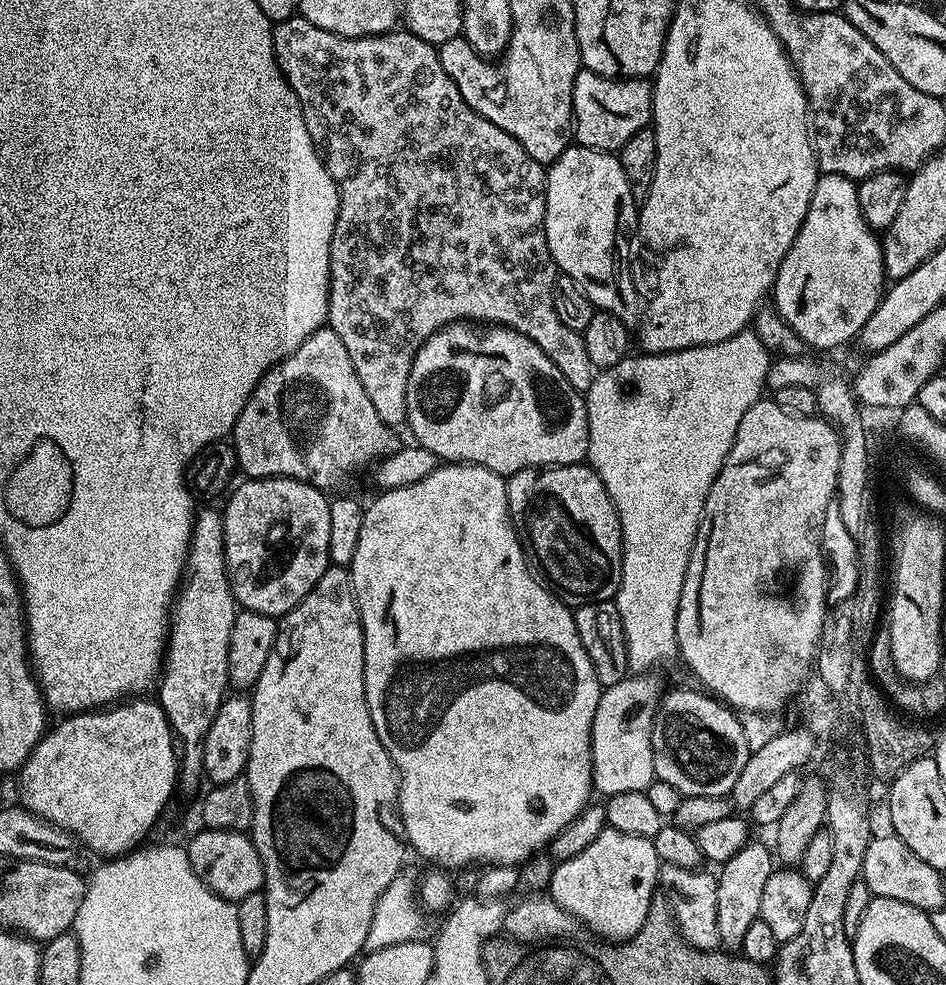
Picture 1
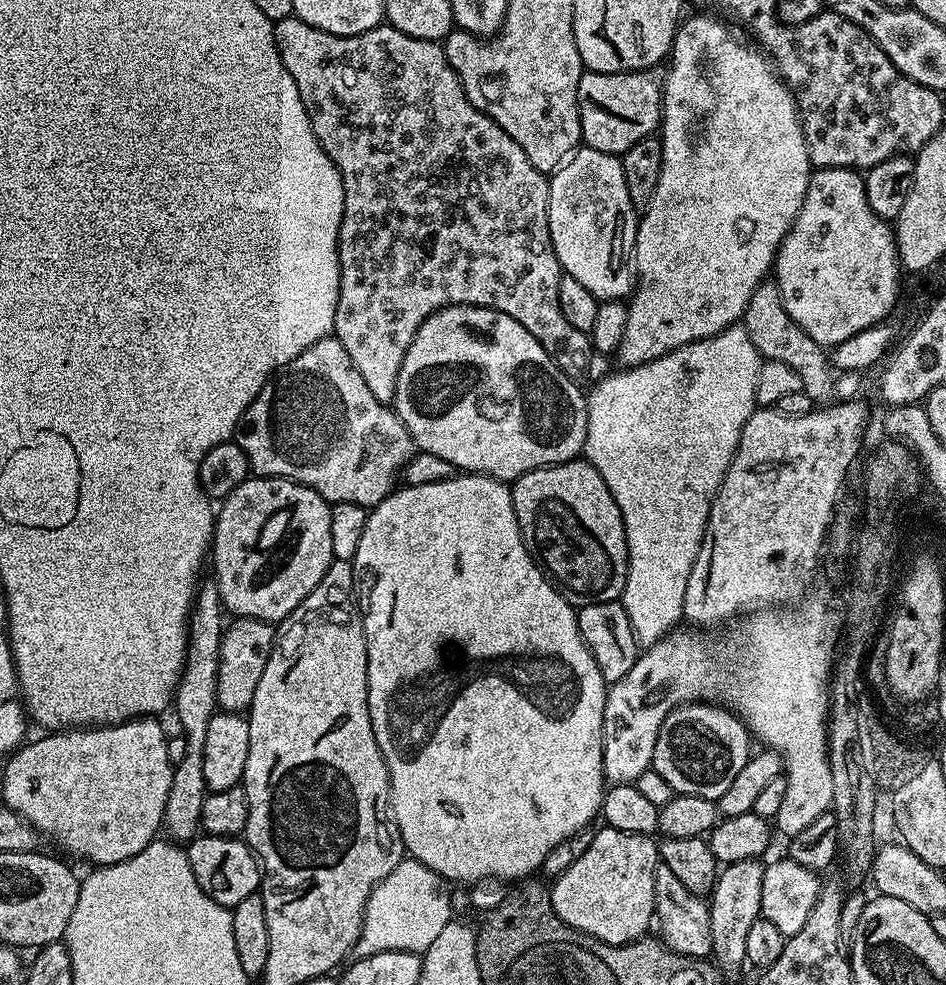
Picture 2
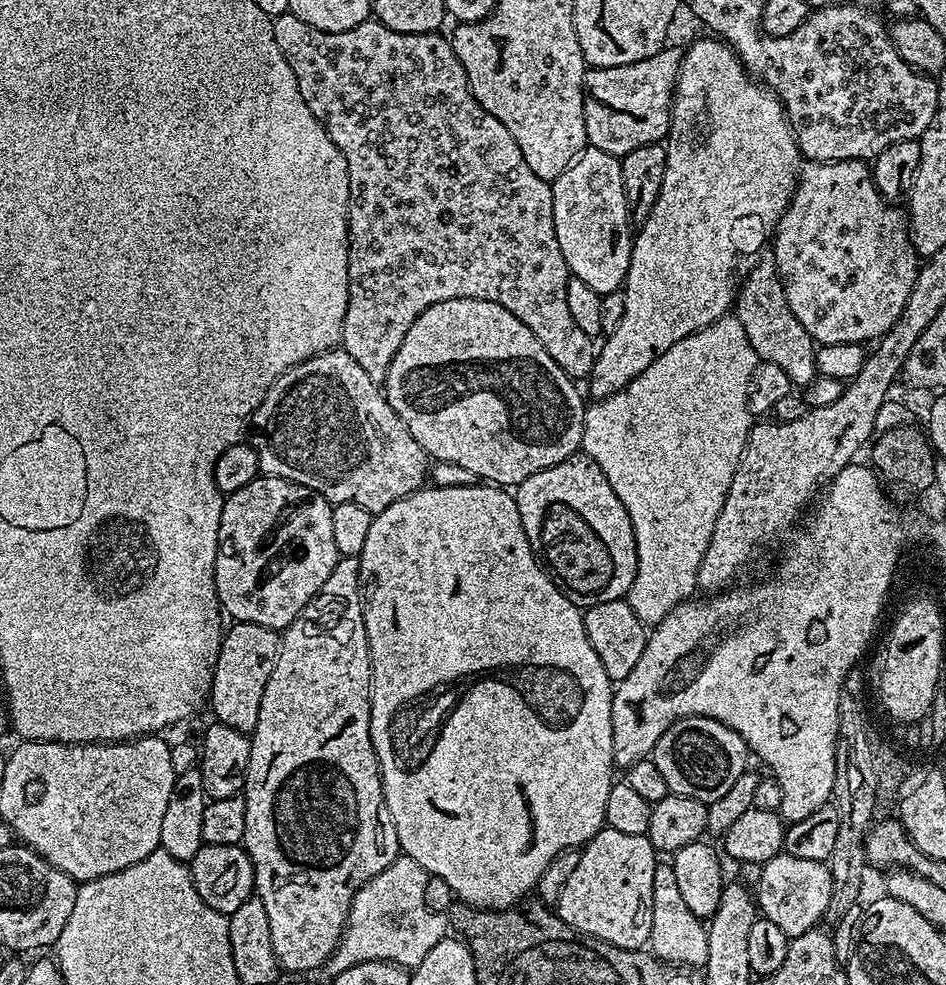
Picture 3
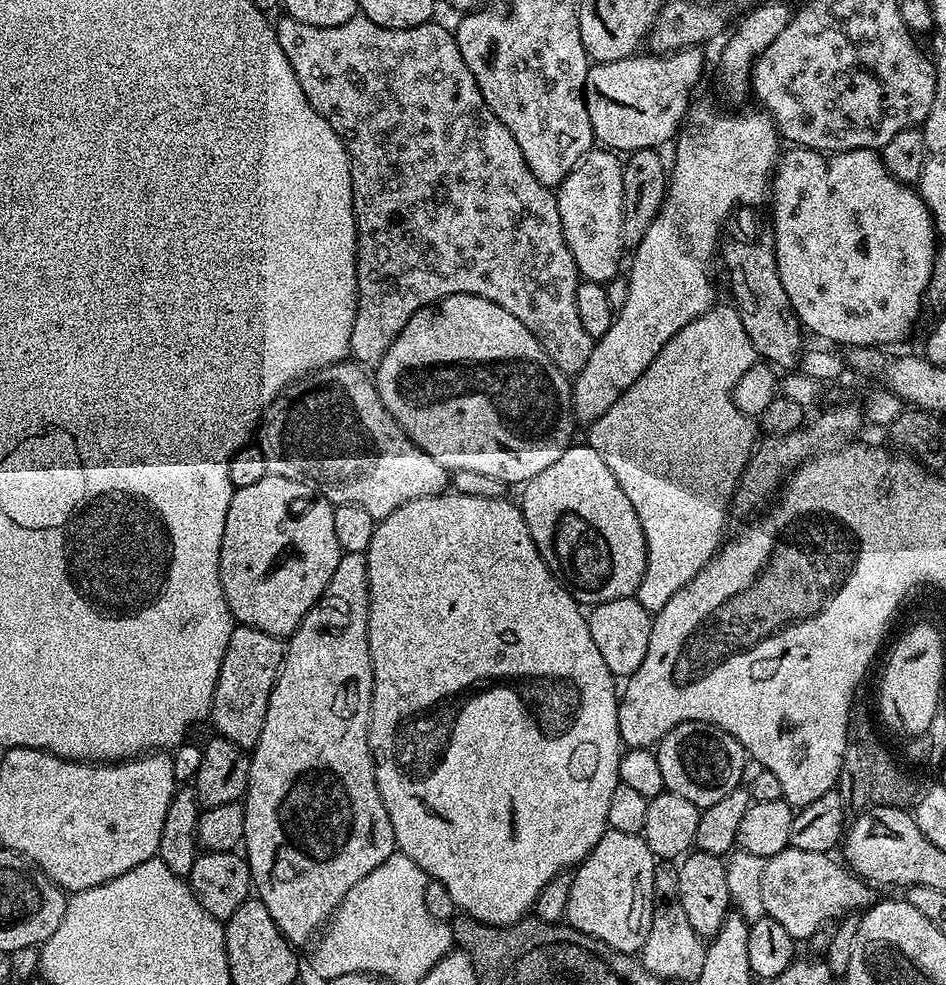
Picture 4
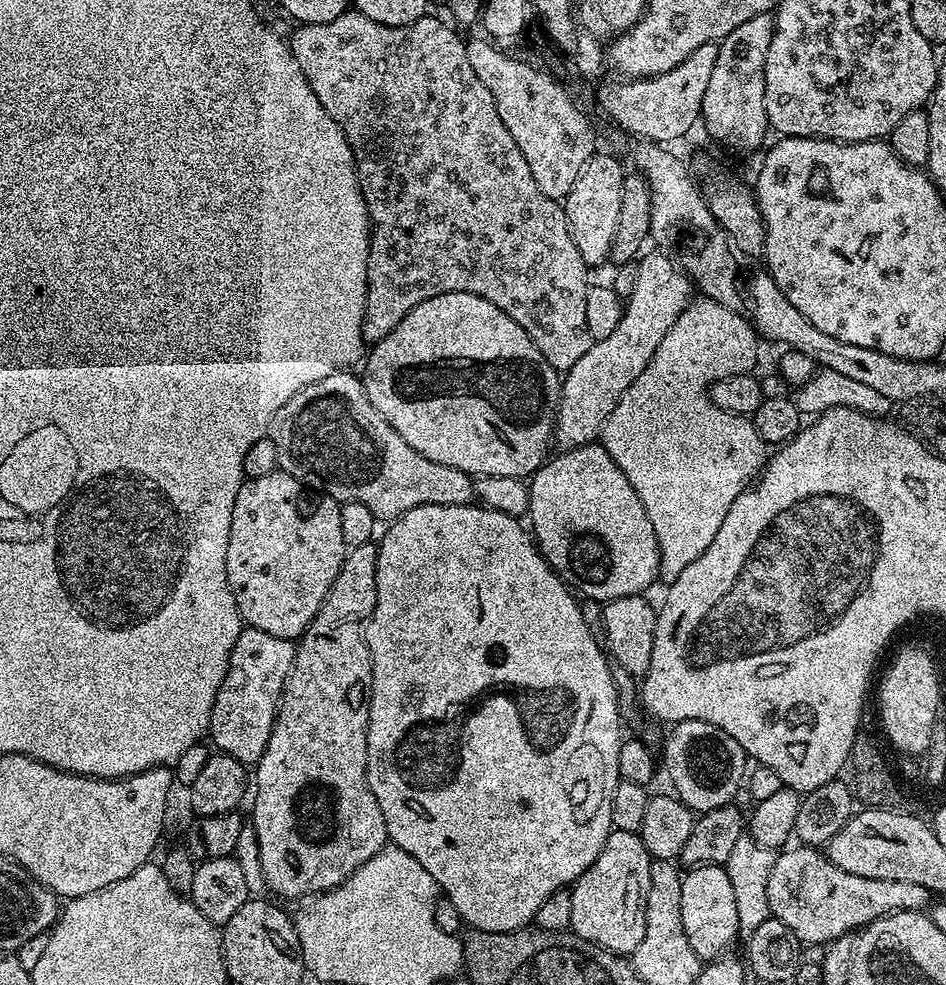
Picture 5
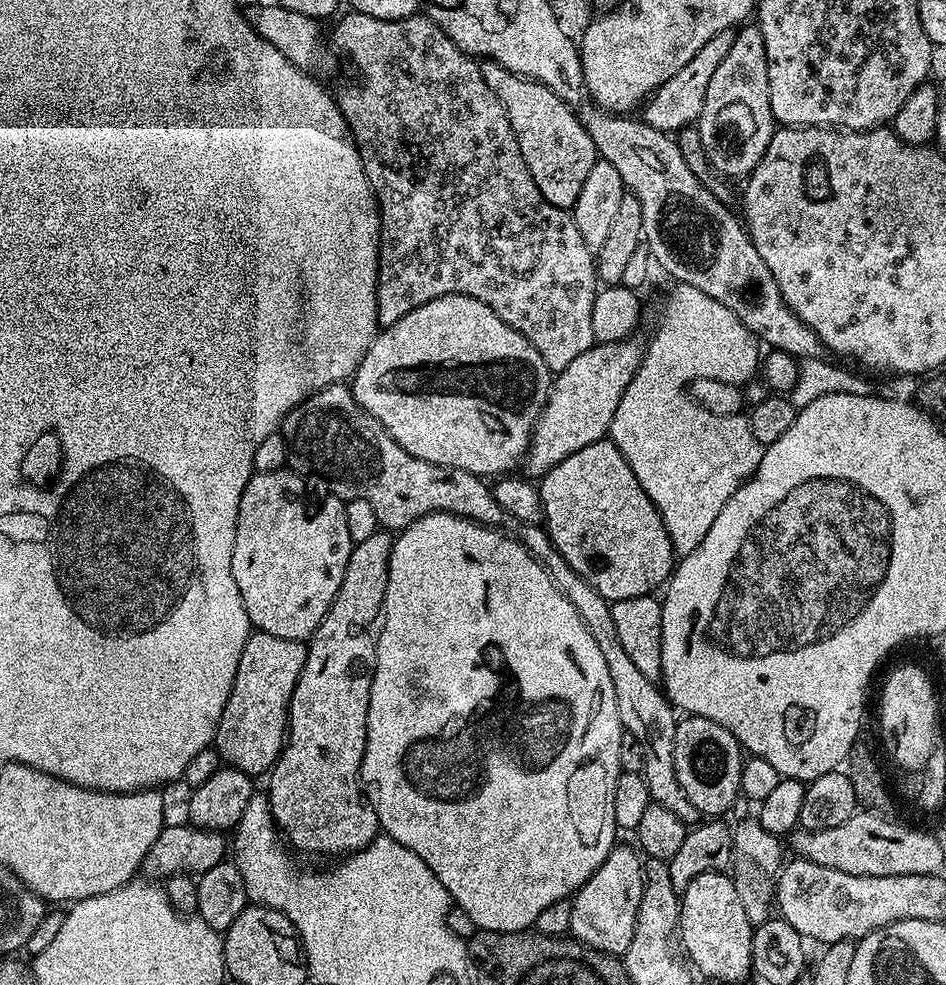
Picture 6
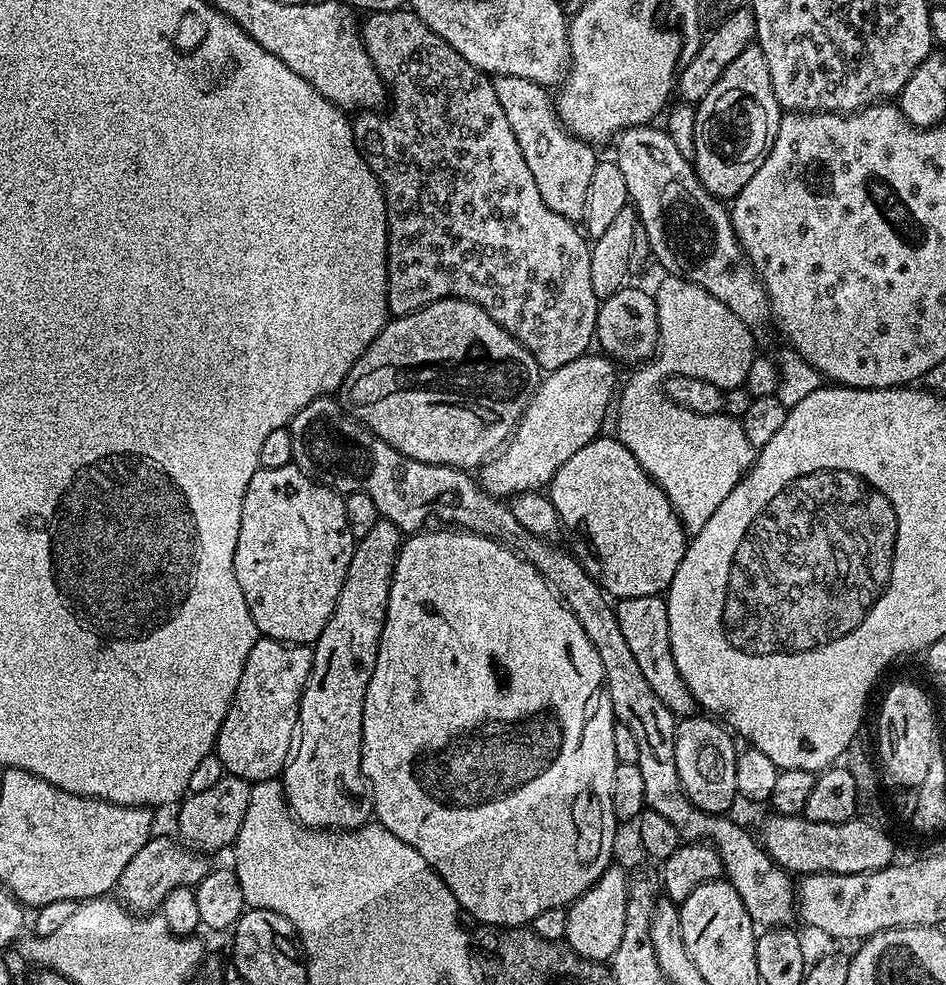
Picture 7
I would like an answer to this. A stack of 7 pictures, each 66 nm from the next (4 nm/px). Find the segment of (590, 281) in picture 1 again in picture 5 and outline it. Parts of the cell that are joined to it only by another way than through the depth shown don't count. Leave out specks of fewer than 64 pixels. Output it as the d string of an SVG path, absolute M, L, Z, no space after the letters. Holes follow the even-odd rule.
M597 151L582 166L578 174L578 182L570 186L570 194L562 203L564 213L570 226L570 234L574 238L574 246L578 246L578 254L590 266L596 266L612 255L614 230L618 230L618 209L622 207L622 182L626 169L612 156Z

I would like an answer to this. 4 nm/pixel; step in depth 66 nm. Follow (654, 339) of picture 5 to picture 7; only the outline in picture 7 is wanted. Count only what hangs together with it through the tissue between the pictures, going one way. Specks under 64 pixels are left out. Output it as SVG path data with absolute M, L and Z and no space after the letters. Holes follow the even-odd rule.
M603 354L592 355L574 358L574 362L566 362L566 366L541 379L511 440L479 469L478 483L491 496L511 498L519 492L543 489L551 484L562 462L601 435L603 428L600 427L607 416L609 419L618 388L617 365Z

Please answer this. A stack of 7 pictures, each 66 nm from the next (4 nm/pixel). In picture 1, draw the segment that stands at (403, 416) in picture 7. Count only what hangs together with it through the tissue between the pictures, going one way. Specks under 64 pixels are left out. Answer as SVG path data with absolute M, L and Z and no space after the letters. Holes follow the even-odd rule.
M468 322L449 324L430 337L416 352L414 362L410 366L410 378L406 386L406 414L407 427L412 427L416 435L415 443L421 448L430 450L441 461L455 462L457 464L477 464L486 470L496 472L505 478L527 468L550 468L557 464L578 464L588 455L588 415L584 405L584 396L575 392L562 378L562 370L550 362L546 353L530 340L516 332L513 328L499 326L473 326Z

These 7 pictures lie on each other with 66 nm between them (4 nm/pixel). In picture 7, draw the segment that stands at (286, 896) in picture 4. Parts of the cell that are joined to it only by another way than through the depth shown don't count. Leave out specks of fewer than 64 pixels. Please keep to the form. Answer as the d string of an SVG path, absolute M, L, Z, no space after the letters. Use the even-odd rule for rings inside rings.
M383 518L374 526L374 530L370 530L370 534L366 534L366 538L356 540L356 549L350 558L348 577L346 582L342 582L342 590L338 594L334 614L330 614L330 622L326 622L326 630L322 630L322 634L316 639L312 648L310 678L306 682L300 699L298 739L282 773L284 799L288 801L288 809L300 823L308 828L351 830L360 827L366 820L363 806L356 801L355 794L348 789L348 784L344 781L344 772L356 774L360 770L362 714L366 686L370 686L370 678L374 674L380 635L384 629L384 619L388 609L392 575L396 569L396 555L400 552L401 543L400 528Z

